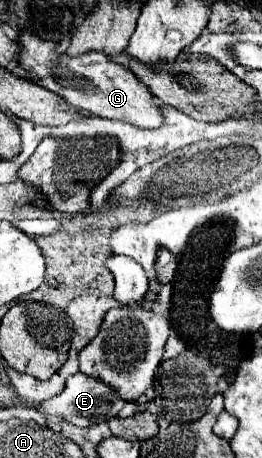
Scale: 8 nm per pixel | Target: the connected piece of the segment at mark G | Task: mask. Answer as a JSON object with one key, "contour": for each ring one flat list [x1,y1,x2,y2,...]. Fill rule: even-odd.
{"contour":[[30,31,18,33,18,45,20,51,16,61,26,71,26,77,60,95,74,109,88,111,96,117,126,121,142,129,156,129,162,125,162,115,154,105,150,91,134,77,128,67,112,61,106,53,90,51,70,57,66,53,58,53,58,47,52,41,40,39]]}

